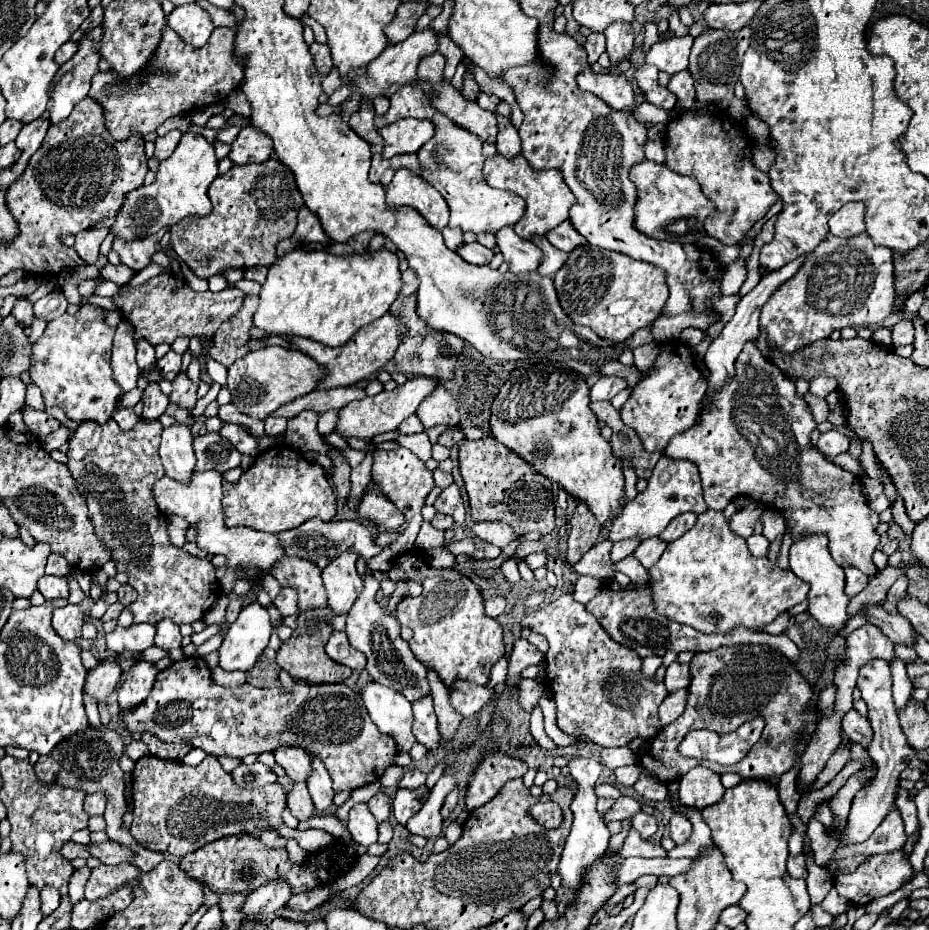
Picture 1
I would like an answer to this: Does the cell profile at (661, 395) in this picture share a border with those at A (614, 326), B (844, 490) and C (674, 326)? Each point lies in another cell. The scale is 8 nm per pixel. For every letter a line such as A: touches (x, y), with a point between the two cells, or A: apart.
A: apart
B: touches (684, 431)
C: touches (669, 341)

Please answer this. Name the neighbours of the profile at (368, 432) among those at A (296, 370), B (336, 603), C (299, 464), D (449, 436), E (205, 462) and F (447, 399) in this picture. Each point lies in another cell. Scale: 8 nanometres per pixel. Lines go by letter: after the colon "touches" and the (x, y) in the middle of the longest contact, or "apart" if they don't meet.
A: apart
B: apart
C: apart
D: apart
E: apart
F: touches (424, 399)

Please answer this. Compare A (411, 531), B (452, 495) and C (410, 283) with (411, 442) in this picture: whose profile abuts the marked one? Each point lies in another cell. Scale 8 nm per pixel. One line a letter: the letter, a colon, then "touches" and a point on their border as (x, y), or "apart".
A: touches (413, 453)
B: apart
C: apart

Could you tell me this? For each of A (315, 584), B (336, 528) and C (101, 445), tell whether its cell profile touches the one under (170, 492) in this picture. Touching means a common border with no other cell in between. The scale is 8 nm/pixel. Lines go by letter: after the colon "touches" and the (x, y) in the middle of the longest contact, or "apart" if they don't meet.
A: touches (274, 563)
B: touches (279, 544)
C: touches (155, 498)

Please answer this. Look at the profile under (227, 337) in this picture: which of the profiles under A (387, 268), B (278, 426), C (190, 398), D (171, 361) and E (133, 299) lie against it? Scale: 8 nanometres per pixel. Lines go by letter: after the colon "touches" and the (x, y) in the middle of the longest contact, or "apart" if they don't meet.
A: touches (256, 309)
B: apart
C: apart
D: apart
E: touches (230, 317)

